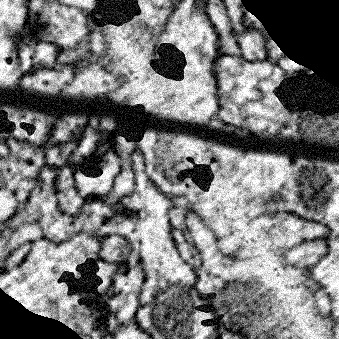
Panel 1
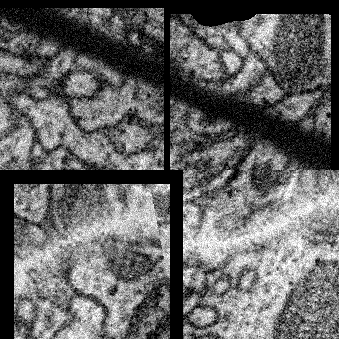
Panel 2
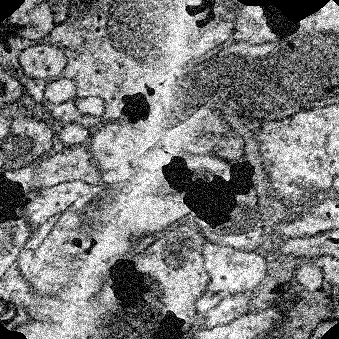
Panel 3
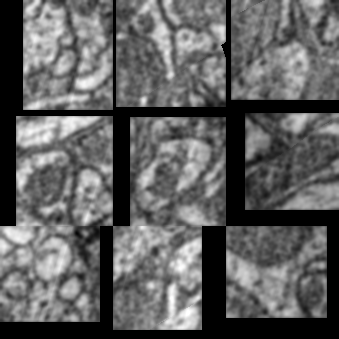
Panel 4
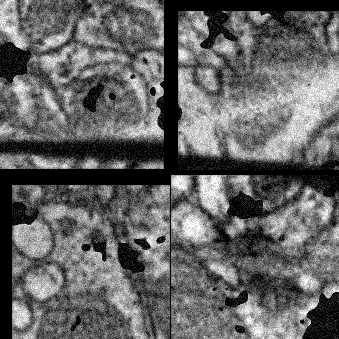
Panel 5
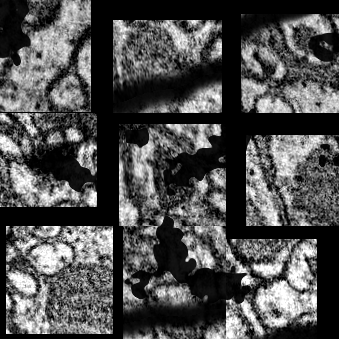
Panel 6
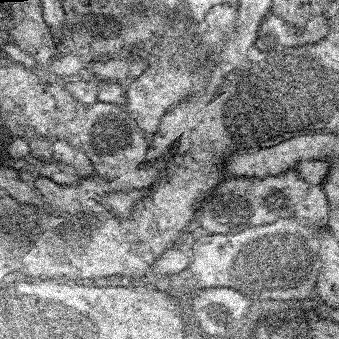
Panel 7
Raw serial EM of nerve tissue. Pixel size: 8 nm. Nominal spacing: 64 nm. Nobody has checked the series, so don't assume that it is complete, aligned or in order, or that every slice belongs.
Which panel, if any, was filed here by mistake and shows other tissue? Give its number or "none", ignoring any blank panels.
1

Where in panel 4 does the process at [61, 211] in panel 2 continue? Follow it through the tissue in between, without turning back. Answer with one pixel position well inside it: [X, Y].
[123, 73]

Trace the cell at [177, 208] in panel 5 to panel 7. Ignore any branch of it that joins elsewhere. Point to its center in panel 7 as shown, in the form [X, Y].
[120, 204]

